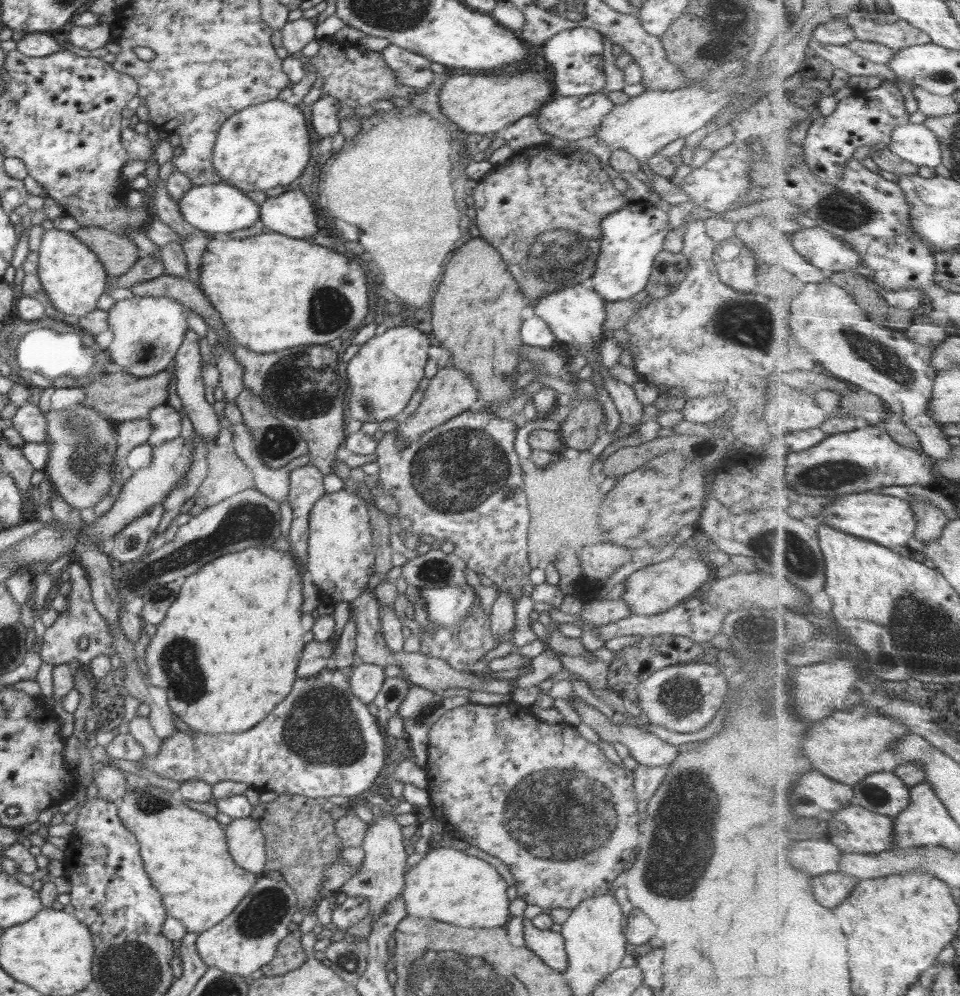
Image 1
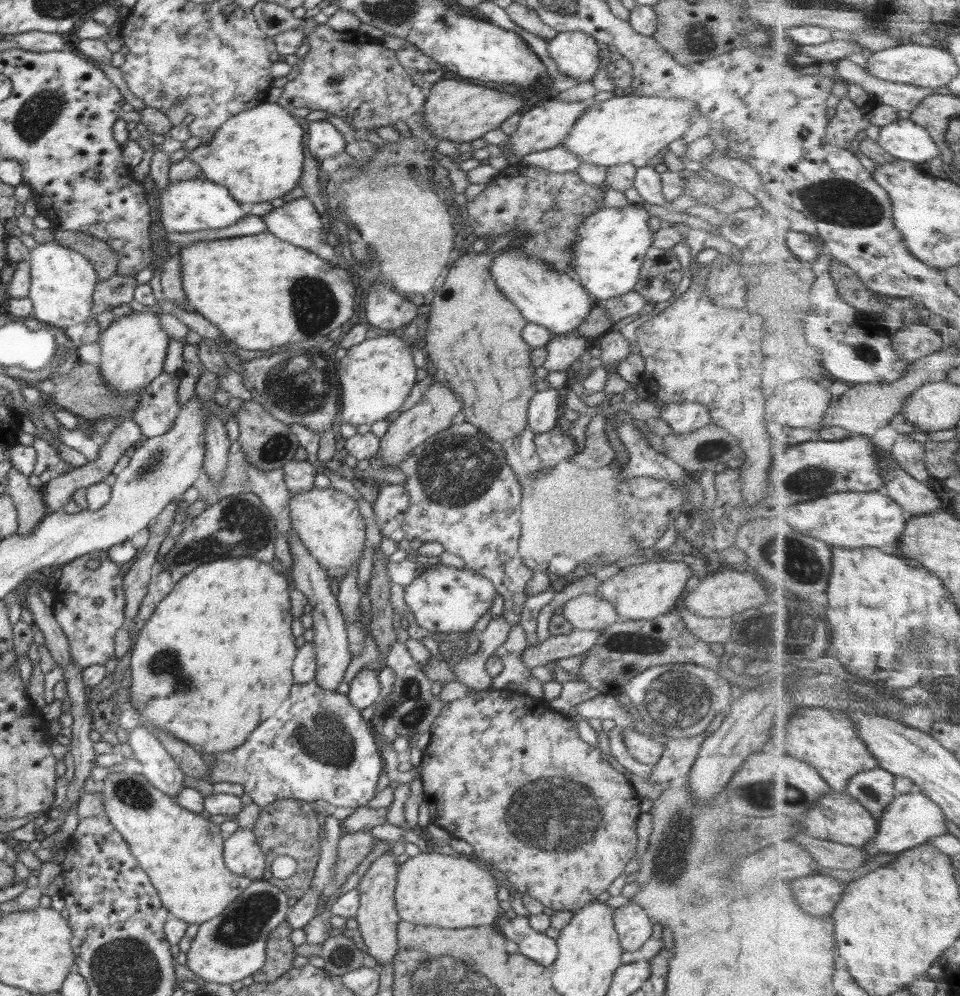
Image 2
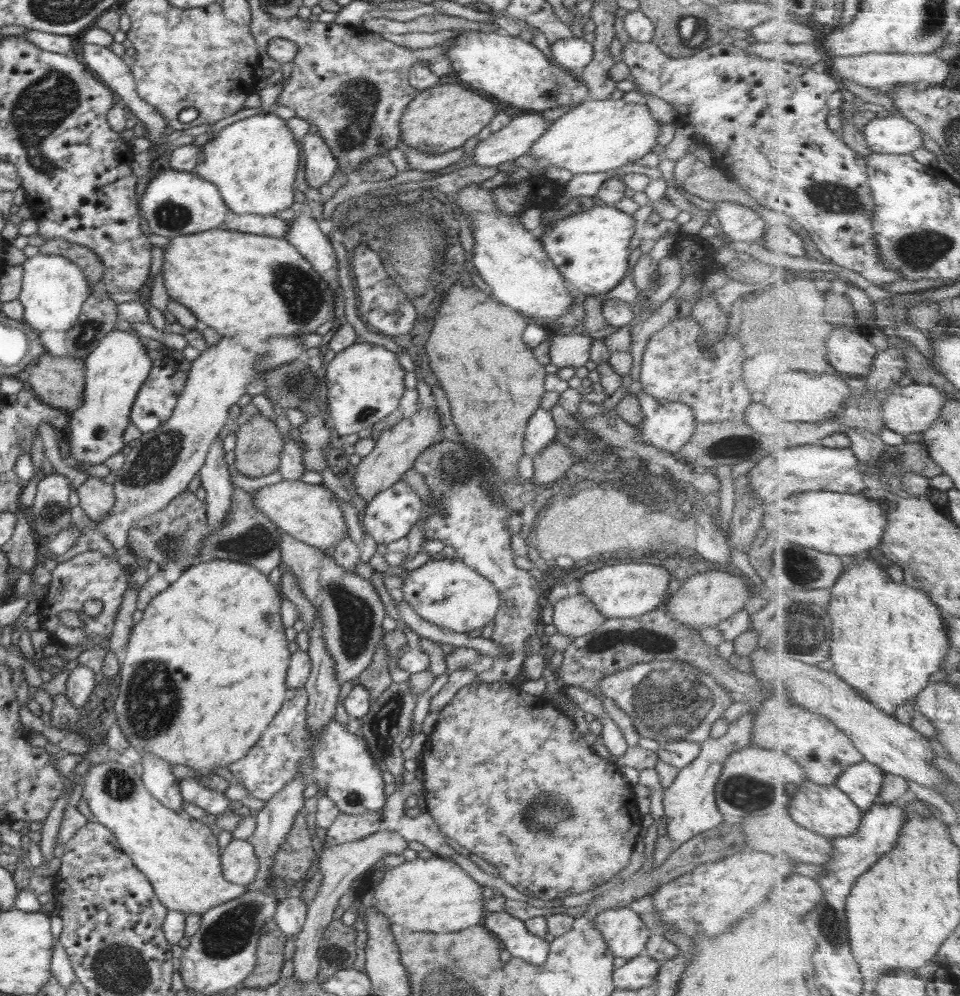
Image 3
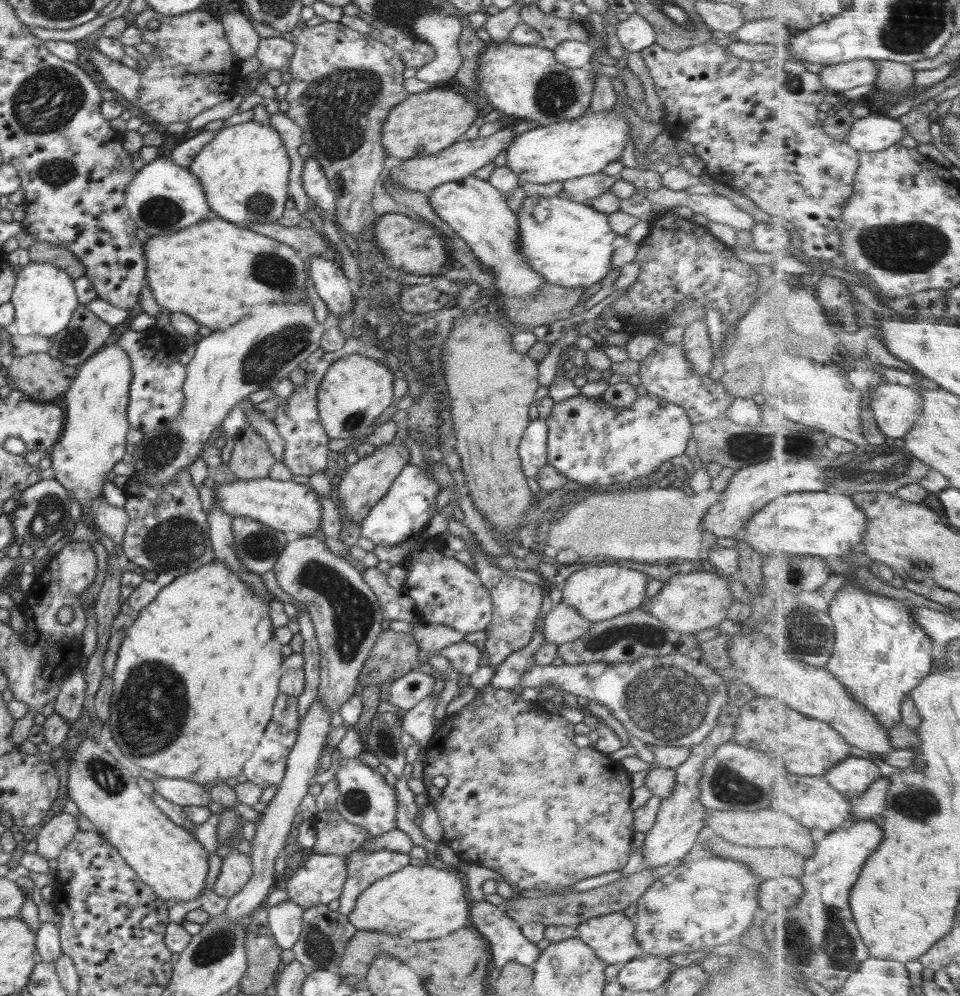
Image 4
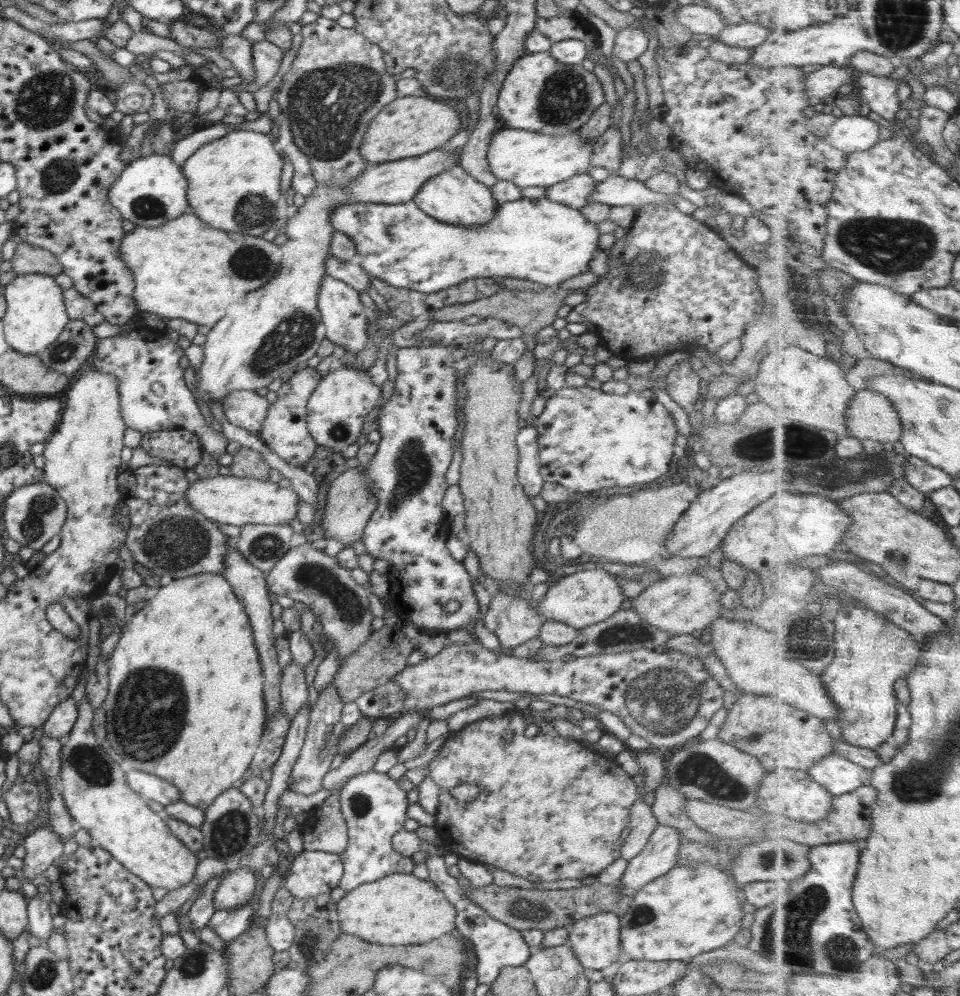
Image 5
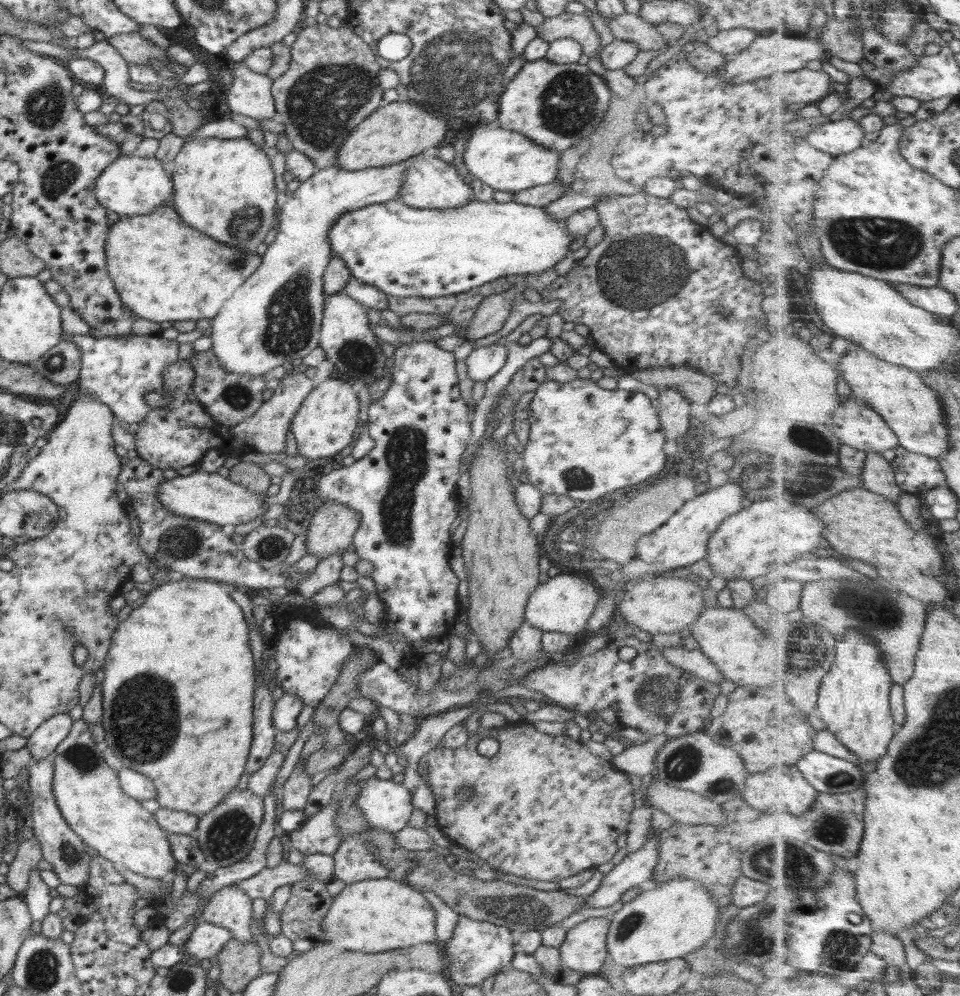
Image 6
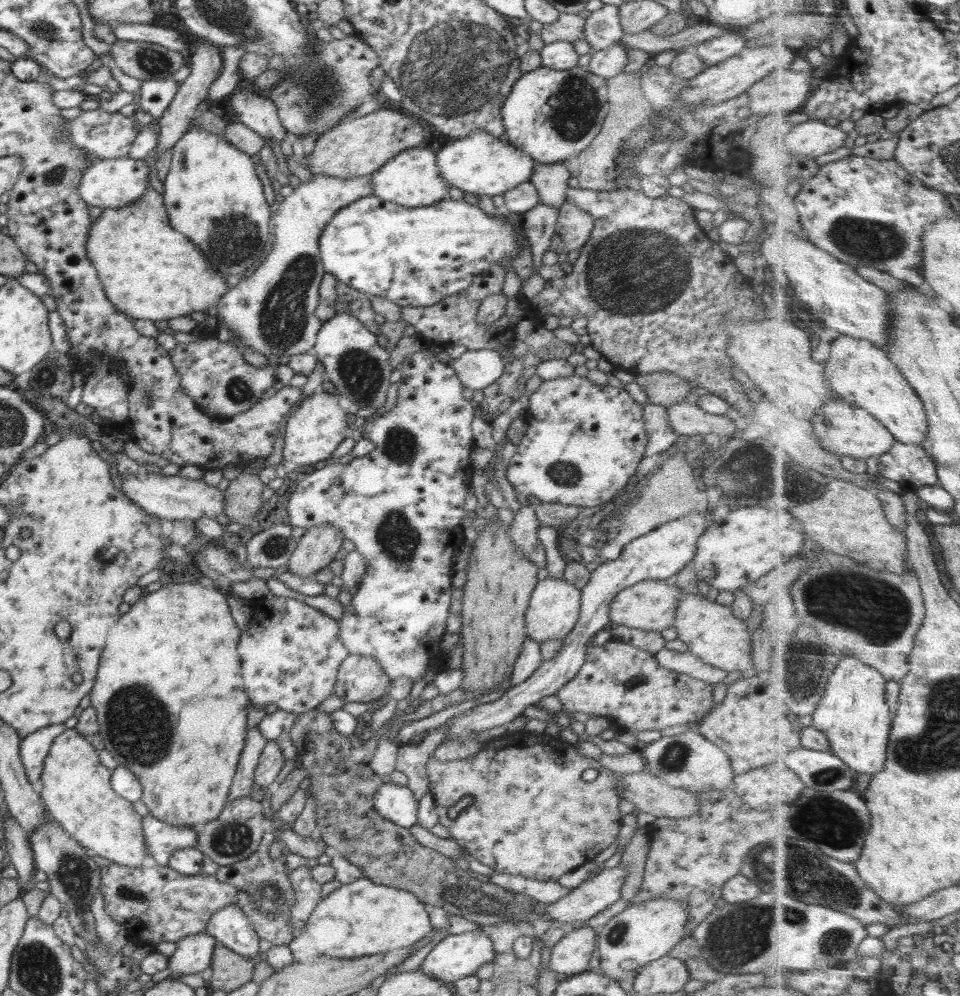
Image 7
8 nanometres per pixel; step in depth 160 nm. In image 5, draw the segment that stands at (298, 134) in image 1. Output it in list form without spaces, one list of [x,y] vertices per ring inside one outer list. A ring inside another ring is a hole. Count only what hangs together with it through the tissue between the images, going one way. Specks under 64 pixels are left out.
[[[230,130],[228,134],[225,134],[222,138],[217,138],[204,146],[201,146],[196,152],[189,155],[182,168],[182,173],[188,181],[188,205],[192,209],[192,213],[197,218],[200,218],[202,222],[206,222],[206,225],[212,227],[212,229],[218,229],[226,233],[240,233],[244,235],[252,235],[254,237],[262,237],[266,231],[272,228],[272,224],[277,222],[275,216],[275,209],[281,195],[281,176],[283,174],[283,165],[286,159],[282,158],[280,151],[277,149],[276,144],[272,142],[270,134],[258,133],[252,130]]]

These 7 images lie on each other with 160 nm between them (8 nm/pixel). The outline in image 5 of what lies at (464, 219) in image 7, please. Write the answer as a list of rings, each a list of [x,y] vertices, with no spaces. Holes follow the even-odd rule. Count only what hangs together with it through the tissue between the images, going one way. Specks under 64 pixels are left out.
[[[523,197],[520,200],[513,202],[502,203],[498,206],[496,210],[496,216],[490,220],[488,223],[484,223],[484,226],[476,226],[476,228],[464,228],[464,226],[452,226],[453,224],[448,224],[444,222],[438,222],[434,218],[424,214],[420,208],[416,207],[413,201],[406,202],[404,204],[379,204],[379,203],[342,203],[342,205],[336,205],[332,207],[330,211],[330,226],[340,233],[350,237],[356,245],[356,251],[362,257],[361,267],[368,275],[379,278],[384,282],[387,282],[390,286],[395,286],[396,288],[410,288],[412,290],[418,290],[424,294],[430,294],[432,292],[438,292],[439,290],[446,290],[451,286],[456,286],[469,278],[502,278],[502,277],[512,277],[512,278],[524,278],[524,280],[531,280],[532,282],[538,282],[544,284],[547,287],[553,287],[554,285],[559,285],[562,281],[567,278],[572,278],[581,272],[588,271],[588,262],[590,258],[597,250],[598,240],[600,237],[600,232],[596,224],[590,223],[580,213],[578,209],[572,209],[571,207],[564,206],[558,202],[552,202],[546,198],[530,198]]]

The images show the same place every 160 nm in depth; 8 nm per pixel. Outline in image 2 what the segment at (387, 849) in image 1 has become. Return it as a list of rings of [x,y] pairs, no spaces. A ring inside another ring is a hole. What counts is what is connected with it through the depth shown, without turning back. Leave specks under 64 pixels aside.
[[[382,854],[378,857],[368,871],[360,878],[357,884],[359,890],[359,909],[355,919],[358,922],[360,936],[363,938],[366,950],[380,965],[393,962],[398,952],[397,925],[399,920],[396,910],[394,891],[396,888],[397,870],[402,858]]]

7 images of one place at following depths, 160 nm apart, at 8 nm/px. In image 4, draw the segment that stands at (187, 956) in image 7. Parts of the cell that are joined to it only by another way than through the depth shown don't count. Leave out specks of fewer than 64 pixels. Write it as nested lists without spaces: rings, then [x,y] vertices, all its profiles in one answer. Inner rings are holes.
[[[316,696],[316,699],[308,709],[306,717],[299,721],[297,741],[287,756],[284,779],[278,786],[272,800],[268,802],[266,809],[262,811],[260,823],[256,826],[256,837],[250,841],[252,843],[252,878],[238,894],[229,898],[225,913],[232,921],[238,921],[243,916],[247,918],[254,910],[264,907],[269,893],[275,888],[277,877],[274,870],[274,860],[283,855],[283,848],[286,846],[288,834],[290,834],[292,824],[294,824],[294,816],[296,816],[296,812],[300,811],[300,802],[308,794],[308,789],[314,783],[320,754],[326,748],[326,739],[332,732],[332,714],[326,709],[326,704],[318,699],[318,696]]]

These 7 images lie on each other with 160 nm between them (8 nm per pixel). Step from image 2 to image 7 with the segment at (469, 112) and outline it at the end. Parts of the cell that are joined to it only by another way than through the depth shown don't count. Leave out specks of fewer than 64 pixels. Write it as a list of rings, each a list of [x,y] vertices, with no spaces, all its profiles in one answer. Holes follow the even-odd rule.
[[[381,106],[379,109],[334,125],[322,133],[310,148],[308,169],[312,175],[326,174],[333,178],[354,179],[372,176],[389,158],[403,150],[417,147],[430,133],[418,117],[396,109]]]

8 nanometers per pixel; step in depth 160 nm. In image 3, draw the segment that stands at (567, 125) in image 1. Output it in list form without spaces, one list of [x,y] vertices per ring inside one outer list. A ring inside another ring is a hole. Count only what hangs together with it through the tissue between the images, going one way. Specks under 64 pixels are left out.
[[[526,112],[513,118],[505,128],[479,140],[471,155],[474,165],[498,167],[520,158],[551,124],[540,112]]]

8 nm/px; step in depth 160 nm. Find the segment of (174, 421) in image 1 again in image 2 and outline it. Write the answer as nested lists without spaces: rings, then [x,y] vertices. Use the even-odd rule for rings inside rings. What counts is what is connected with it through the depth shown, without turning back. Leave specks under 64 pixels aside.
[[[162,372],[145,386],[132,418],[139,424],[144,438],[163,435],[173,427],[180,409],[179,382],[180,377]]]

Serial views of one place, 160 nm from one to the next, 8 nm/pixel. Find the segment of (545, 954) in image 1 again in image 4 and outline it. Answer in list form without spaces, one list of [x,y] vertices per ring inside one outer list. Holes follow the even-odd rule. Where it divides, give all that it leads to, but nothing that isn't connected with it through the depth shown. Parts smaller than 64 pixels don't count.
[[[470,897],[469,906],[469,926],[475,929],[484,938],[488,940],[490,945],[491,968],[502,968],[507,962],[514,961],[524,966],[532,967],[538,956],[540,950],[536,943],[530,942],[522,932],[522,926],[518,922],[512,920],[502,909],[495,904],[488,903],[487,901],[473,901]]]

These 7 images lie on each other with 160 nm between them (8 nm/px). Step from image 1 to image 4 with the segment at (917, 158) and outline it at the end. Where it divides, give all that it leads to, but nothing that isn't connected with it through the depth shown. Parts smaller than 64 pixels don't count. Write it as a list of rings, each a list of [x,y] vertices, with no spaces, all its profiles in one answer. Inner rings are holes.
[[[878,114],[857,119],[846,144],[861,153],[880,152],[900,144],[908,135],[908,128],[897,118]]]

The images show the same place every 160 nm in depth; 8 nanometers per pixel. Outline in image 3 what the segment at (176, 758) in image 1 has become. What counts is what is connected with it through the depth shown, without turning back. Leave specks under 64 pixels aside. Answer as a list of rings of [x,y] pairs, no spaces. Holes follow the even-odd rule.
[[[288,688],[280,712],[258,742],[238,762],[228,765],[226,775],[230,783],[241,783],[250,798],[270,801],[296,775],[302,775],[307,787],[315,784],[328,800],[335,802],[340,812],[361,816],[380,812],[386,804],[385,783],[375,758],[368,752],[366,741],[349,733],[348,726],[332,719],[321,734],[311,734],[306,727],[308,694],[304,688]]]

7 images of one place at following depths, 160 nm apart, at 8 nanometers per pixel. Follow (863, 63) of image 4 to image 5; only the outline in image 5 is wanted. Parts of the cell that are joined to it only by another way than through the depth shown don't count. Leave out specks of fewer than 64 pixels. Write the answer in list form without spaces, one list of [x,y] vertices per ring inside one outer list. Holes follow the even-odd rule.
[[[828,65],[810,68],[805,78],[806,92],[824,101],[832,101],[838,95],[838,88],[850,82],[854,84],[860,73],[859,69],[851,66]]]

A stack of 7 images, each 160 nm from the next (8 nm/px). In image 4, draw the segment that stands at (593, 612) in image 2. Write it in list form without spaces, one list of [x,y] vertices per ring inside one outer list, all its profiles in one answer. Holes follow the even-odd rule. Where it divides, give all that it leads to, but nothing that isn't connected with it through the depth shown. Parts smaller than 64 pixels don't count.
[[[560,602],[545,617],[543,636],[546,642],[560,646],[580,638],[590,623],[575,608]]]

